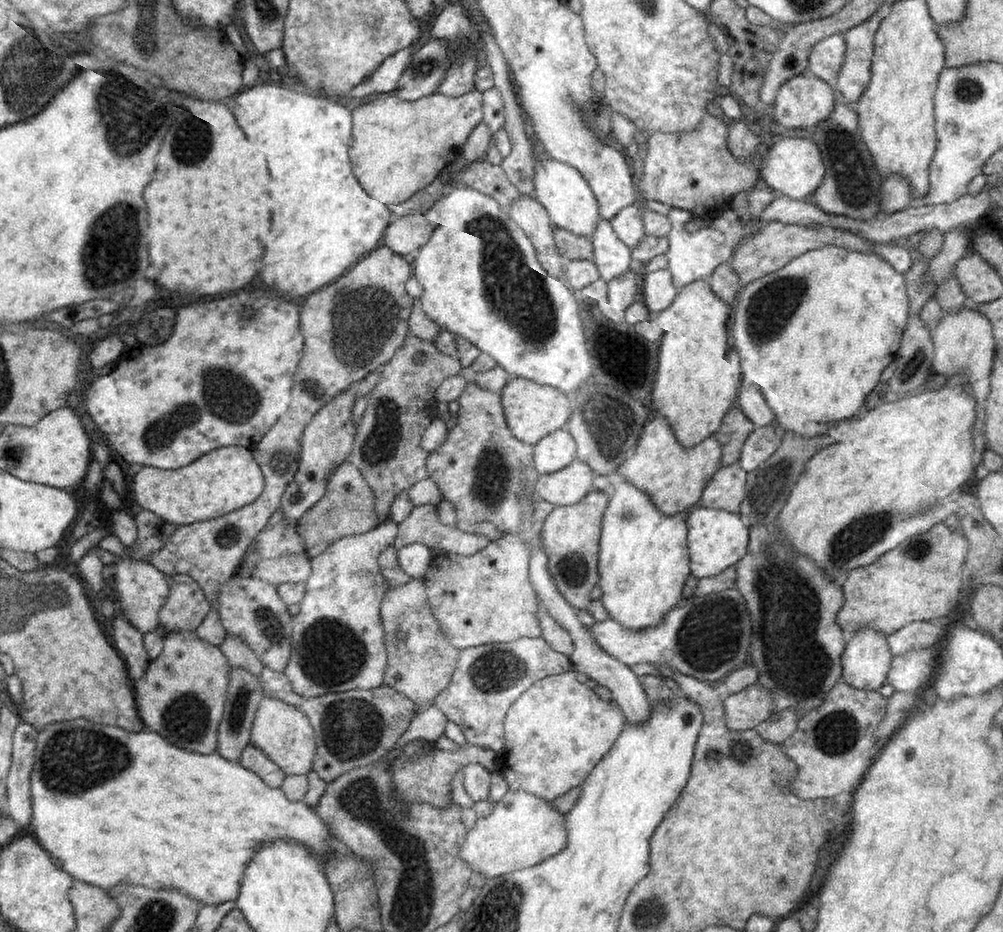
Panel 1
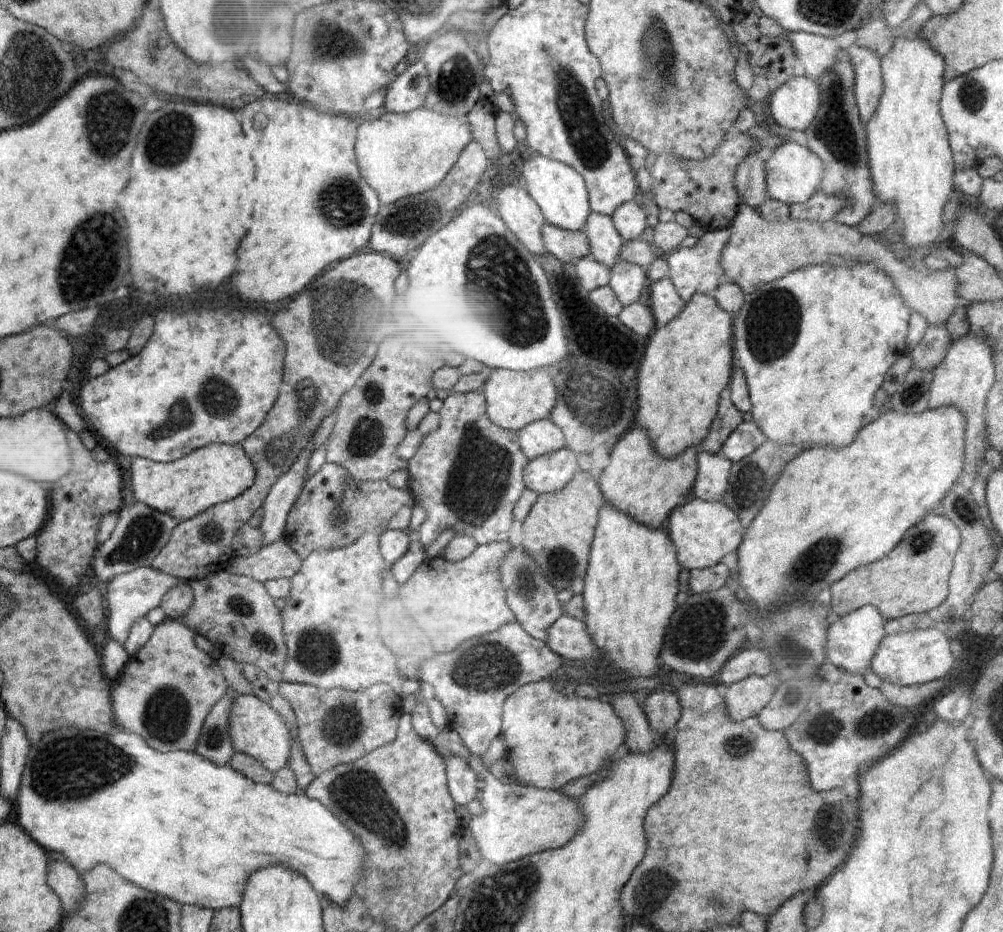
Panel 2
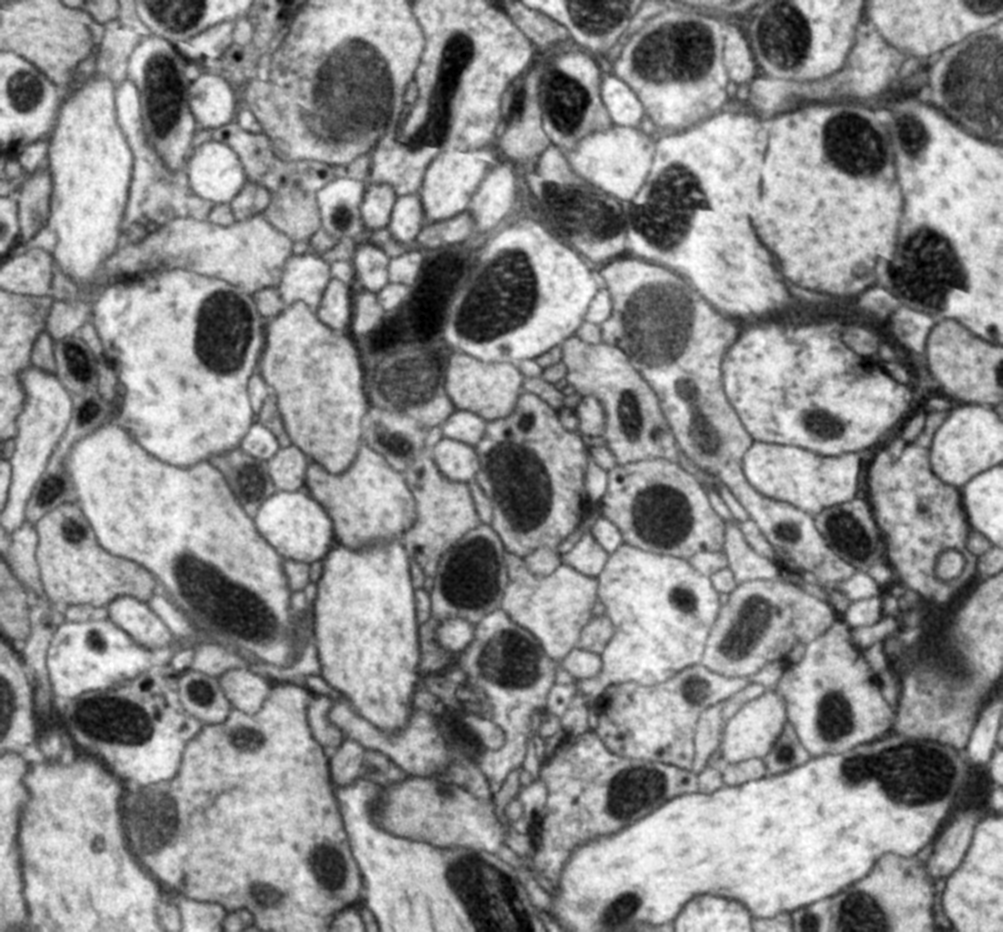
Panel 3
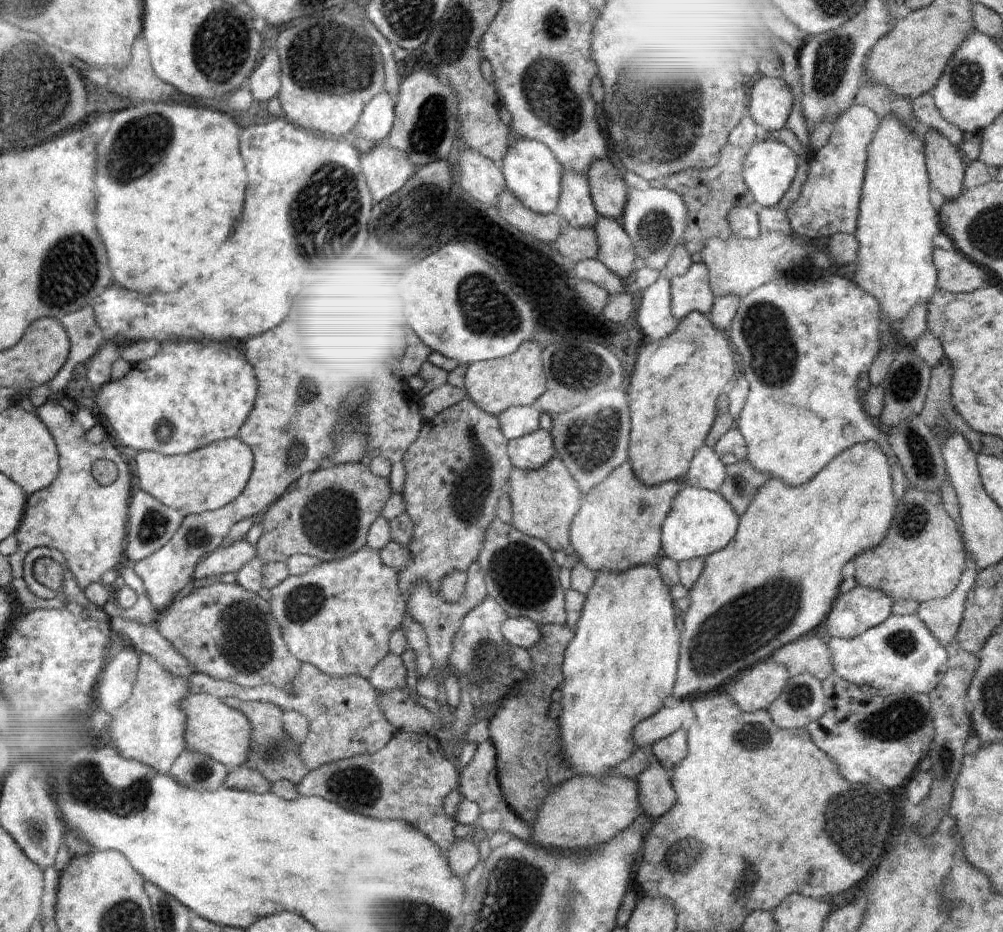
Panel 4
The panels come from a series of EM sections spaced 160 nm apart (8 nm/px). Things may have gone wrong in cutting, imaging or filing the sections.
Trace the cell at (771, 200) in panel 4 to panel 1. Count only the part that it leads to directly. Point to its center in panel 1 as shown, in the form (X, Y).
(793, 165)

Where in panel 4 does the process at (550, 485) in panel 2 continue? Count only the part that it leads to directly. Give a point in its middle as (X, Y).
(531, 452)

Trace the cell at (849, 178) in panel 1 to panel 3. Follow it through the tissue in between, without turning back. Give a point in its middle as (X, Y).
(157, 69)

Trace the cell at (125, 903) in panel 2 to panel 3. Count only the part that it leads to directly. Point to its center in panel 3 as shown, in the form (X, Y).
(874, 923)

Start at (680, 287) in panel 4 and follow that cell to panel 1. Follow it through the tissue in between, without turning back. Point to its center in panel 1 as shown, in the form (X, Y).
(695, 256)

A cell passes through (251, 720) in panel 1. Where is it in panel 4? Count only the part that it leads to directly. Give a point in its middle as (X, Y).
(198, 772)

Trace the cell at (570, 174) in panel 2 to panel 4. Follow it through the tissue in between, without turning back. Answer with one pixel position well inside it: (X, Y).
(531, 172)

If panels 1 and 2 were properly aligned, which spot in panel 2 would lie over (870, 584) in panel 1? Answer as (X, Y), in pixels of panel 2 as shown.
(861, 579)

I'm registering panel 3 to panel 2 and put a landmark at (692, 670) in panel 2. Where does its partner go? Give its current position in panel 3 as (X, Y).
(303, 668)

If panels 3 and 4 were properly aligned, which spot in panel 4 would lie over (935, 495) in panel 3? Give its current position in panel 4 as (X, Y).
(60, 497)

